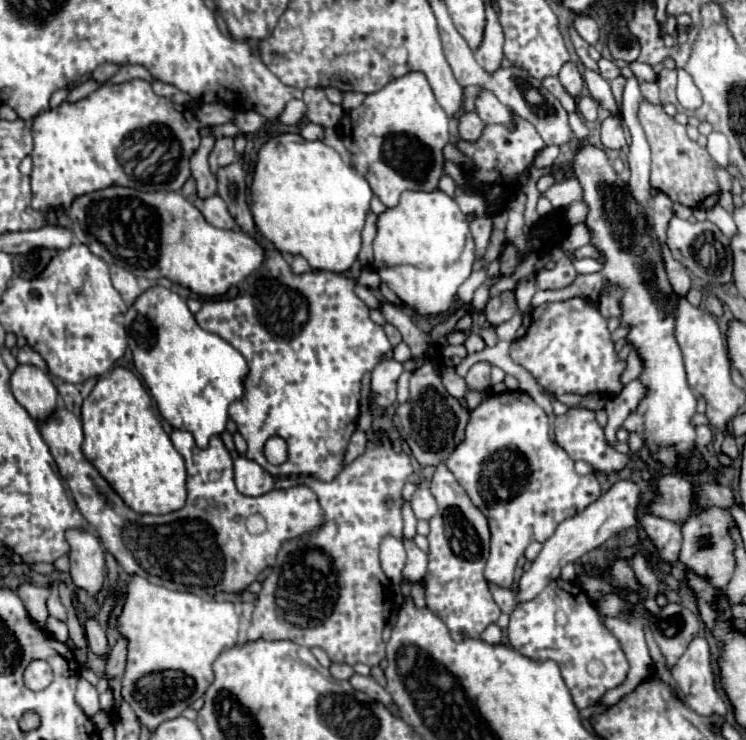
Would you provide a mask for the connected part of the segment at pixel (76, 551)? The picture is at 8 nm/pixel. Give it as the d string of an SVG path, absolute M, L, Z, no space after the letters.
M71 528L65 532L65 538L71 546L71 578L77 588L87 590L89 596L95 596L103 588L103 568L105 568L105 550L95 534L89 530Z

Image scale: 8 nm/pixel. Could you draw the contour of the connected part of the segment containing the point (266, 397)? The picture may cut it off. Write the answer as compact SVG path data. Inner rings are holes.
M267 250L267 258L263 262L263 266L253 272L249 278L245 278L239 286L239 294L233 298L233 300L205 300L201 310L195 314L195 320L201 328L213 332L213 334L219 334L223 340L227 340L233 348L237 348L245 360L247 360L247 366L249 366L249 372L245 376L245 396L241 396L241 400L237 400L237 404L231 404L229 406L229 416L235 420L241 436L247 440L247 458L249 460L255 460L257 464L261 464L271 476L289 476L289 474L307 474L307 476L313 476L317 480L323 480L323 482L329 482L333 478L337 478L337 474L341 472L341 468L345 466L343 460L345 460L345 452L347 452L347 442L351 438L351 434L355 432L355 422L357 422L357 416L359 416L359 390L361 390L361 378L367 370L373 370L377 366L377 362L381 360L383 352L391 350L391 344L383 332L383 328L375 322L371 322L369 318L369 308L365 306L363 300L359 300L353 292L353 278L349 276L343 276L343 274L335 274L335 272L309 272L309 274L293 274L291 272L291 266L281 258L279 252L275 250ZM271 436L281 436L287 446L289 446L289 458L287 462L283 462L281 466L271 466L267 462L267 458L263 456L263 446L267 442L267 438Z

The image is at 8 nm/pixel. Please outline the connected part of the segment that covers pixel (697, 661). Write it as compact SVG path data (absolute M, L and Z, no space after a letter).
M695 638L671 672L691 710L701 716L727 714L725 696L715 686L711 652L705 638Z

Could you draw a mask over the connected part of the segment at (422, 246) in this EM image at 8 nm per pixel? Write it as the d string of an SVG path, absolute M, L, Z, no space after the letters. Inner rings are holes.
M403 192L401 202L395 208L387 208L377 216L377 236L373 240L373 268L379 272L383 282L411 308L419 314L443 314L453 306L457 288L471 274L471 266L475 262L473 252L473 236L469 232L469 224L463 222L463 214L459 212L457 202L445 194L437 192Z

